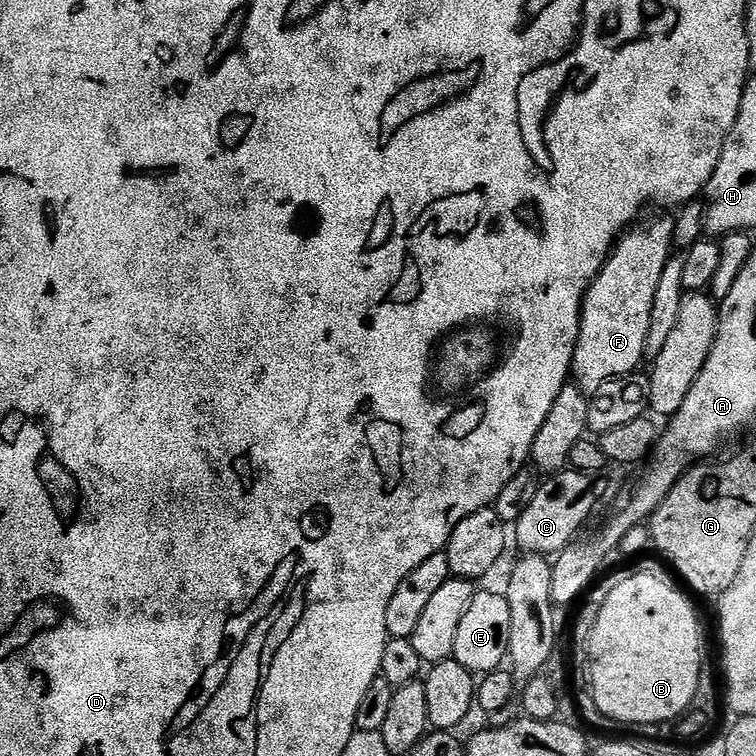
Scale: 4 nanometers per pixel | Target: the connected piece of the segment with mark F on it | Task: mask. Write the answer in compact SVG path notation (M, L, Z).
M656 214L649 220L640 218L625 231L616 241L606 263L588 288L584 296L584 309L580 312L580 333L576 339L576 349L572 355L571 379L577 388L585 394L594 394L609 380L619 380L633 375L640 360L645 359L644 346L650 330L650 310L654 310L654 293L658 290L658 281L662 279L662 270L666 270L666 262L673 255L672 235L676 232L676 224L671 215Z

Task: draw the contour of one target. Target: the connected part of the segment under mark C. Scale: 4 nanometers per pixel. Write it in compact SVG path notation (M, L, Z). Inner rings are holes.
M571 470L549 475L545 479L548 481L537 487L534 498L530 498L530 506L522 510L522 518L515 522L516 544L521 548L519 551L548 558L573 543L581 535L580 527L591 518L592 511L604 496L604 478L599 472Z

